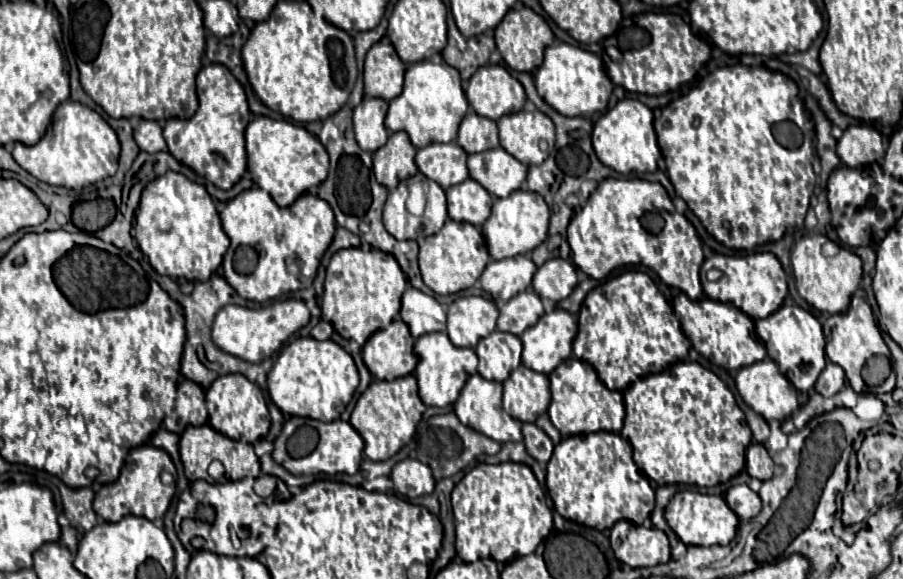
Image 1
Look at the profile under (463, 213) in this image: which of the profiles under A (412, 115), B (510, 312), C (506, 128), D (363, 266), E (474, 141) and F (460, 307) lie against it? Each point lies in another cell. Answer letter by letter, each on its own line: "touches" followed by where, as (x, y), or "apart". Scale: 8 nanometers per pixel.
A: apart
B: apart
C: apart
D: apart
E: apart
F: apart

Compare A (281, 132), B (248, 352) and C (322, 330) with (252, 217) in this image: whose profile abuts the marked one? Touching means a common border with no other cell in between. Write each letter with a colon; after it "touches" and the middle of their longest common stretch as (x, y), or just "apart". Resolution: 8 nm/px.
A: touches (275, 201)
B: touches (276, 299)
C: apart

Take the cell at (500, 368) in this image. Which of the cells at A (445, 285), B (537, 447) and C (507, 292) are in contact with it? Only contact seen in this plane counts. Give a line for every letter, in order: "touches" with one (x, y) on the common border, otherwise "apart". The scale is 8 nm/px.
A: apart
B: apart
C: apart

